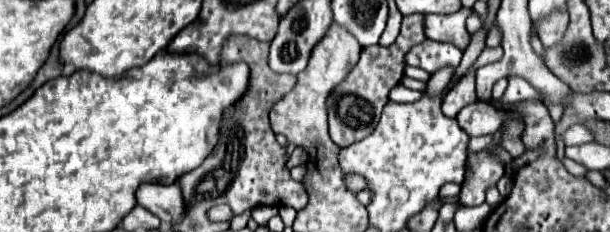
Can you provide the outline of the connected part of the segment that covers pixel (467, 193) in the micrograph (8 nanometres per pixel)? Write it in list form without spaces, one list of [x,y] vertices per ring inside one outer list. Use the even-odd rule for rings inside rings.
[[[492,152],[468,154],[468,162],[472,166],[472,174],[468,174],[462,184],[460,202],[464,206],[478,206],[484,204],[486,190],[490,186],[496,186],[496,182],[502,178],[504,164],[494,160]]]

